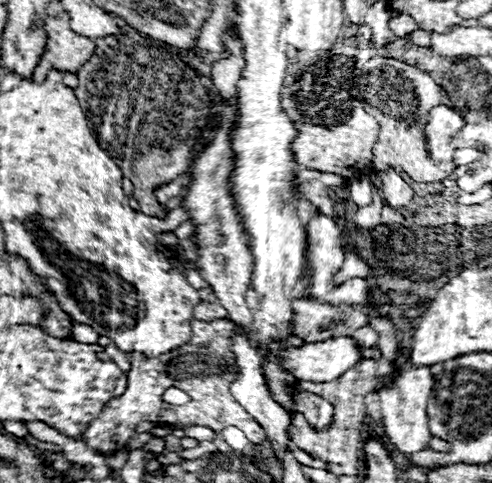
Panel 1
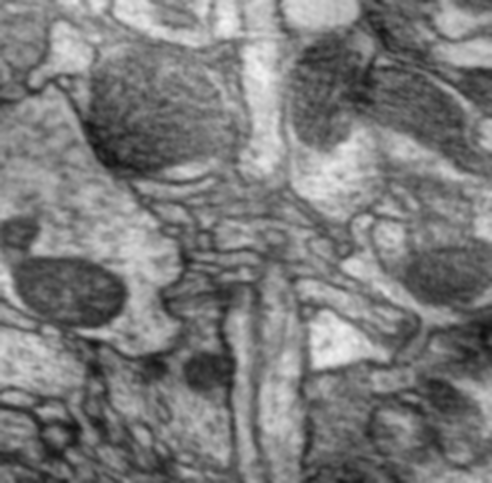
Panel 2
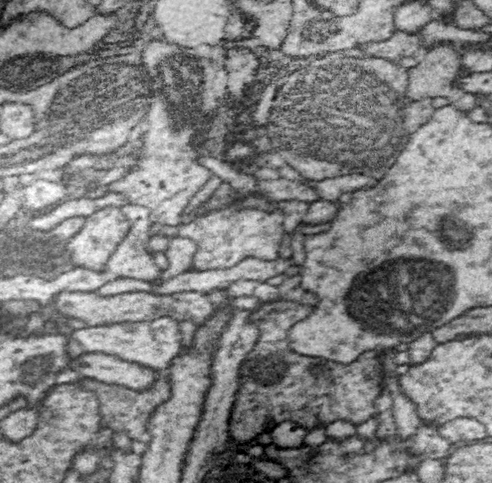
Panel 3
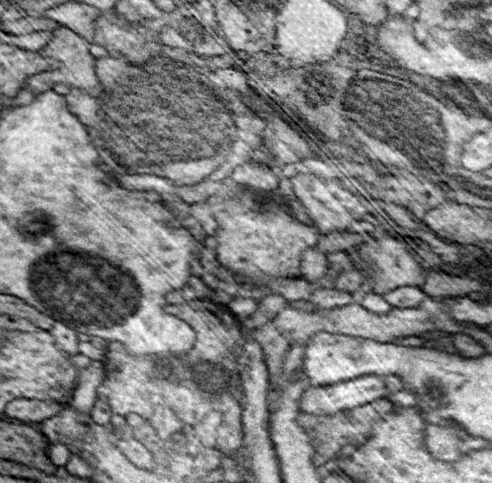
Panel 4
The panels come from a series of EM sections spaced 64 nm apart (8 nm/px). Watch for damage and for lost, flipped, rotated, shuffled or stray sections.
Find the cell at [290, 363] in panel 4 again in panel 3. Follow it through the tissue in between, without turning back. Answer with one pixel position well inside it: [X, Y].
[186, 329]

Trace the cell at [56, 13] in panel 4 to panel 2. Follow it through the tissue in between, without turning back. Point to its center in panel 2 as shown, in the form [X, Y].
[13, 8]

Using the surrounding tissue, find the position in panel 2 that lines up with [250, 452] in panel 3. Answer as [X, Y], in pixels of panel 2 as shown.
[212, 472]

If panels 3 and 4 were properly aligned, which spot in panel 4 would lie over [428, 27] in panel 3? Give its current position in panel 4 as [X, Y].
[81, 11]

